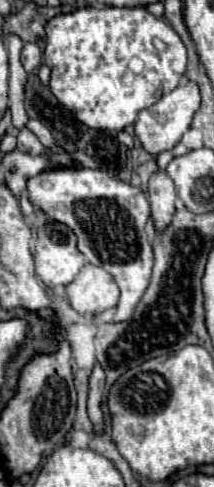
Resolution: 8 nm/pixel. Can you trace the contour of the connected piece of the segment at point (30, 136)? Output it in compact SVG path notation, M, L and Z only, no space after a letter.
M22 129L18 133L18 151L30 153L30 155L40 155L44 151L44 145L38 141L38 137L30 129Z

